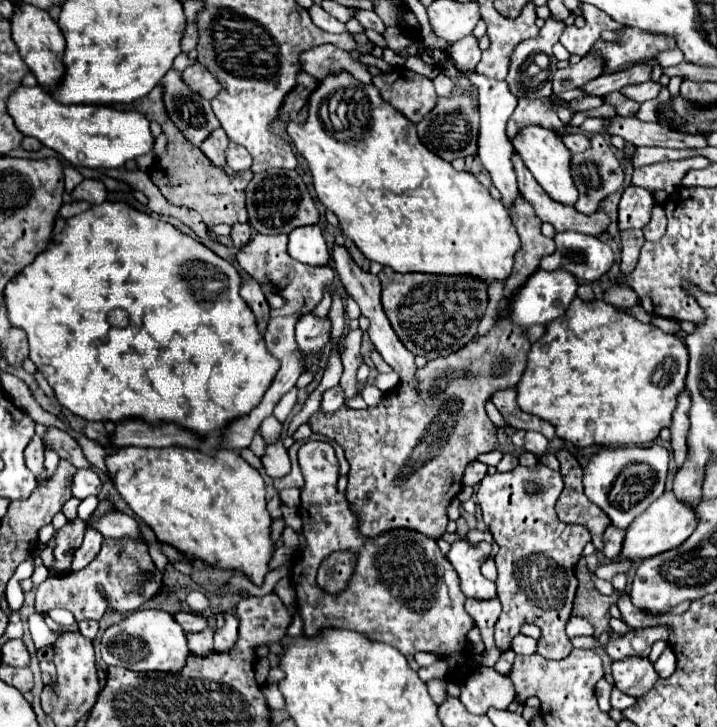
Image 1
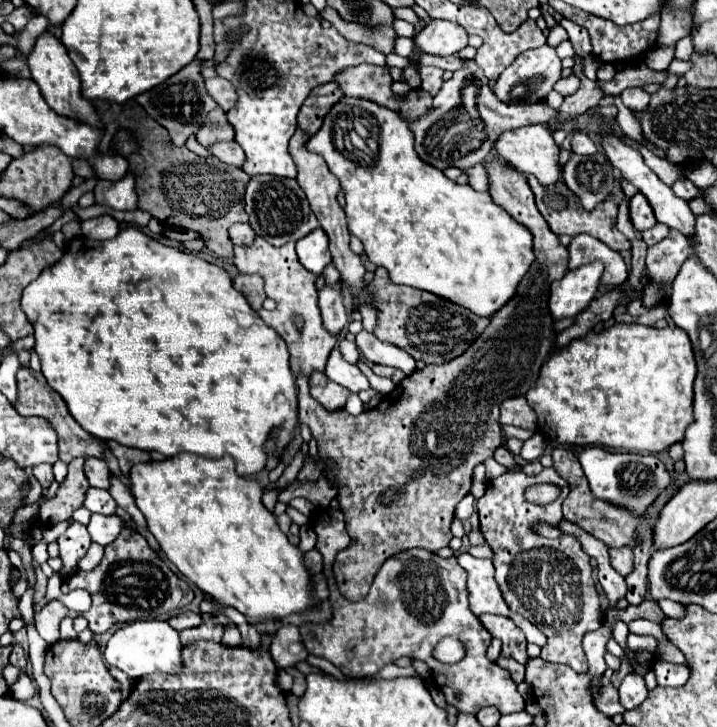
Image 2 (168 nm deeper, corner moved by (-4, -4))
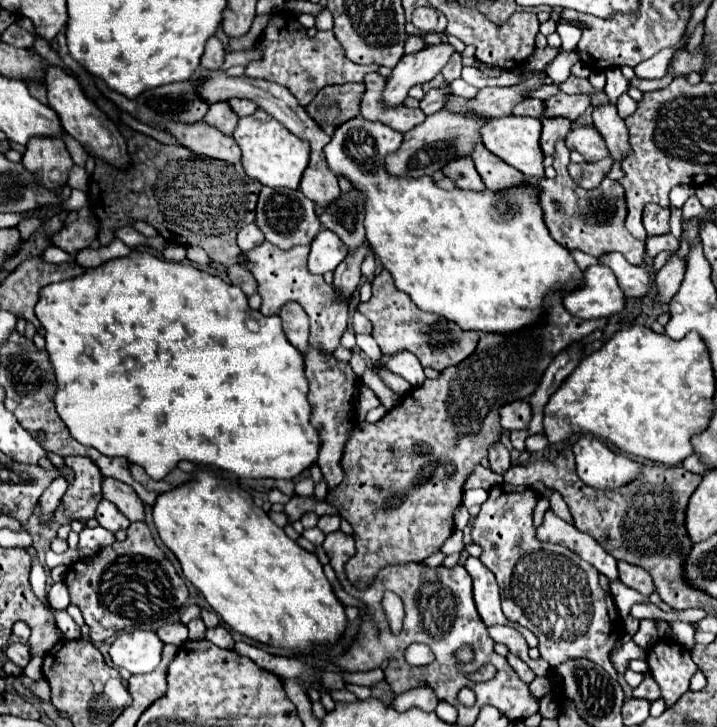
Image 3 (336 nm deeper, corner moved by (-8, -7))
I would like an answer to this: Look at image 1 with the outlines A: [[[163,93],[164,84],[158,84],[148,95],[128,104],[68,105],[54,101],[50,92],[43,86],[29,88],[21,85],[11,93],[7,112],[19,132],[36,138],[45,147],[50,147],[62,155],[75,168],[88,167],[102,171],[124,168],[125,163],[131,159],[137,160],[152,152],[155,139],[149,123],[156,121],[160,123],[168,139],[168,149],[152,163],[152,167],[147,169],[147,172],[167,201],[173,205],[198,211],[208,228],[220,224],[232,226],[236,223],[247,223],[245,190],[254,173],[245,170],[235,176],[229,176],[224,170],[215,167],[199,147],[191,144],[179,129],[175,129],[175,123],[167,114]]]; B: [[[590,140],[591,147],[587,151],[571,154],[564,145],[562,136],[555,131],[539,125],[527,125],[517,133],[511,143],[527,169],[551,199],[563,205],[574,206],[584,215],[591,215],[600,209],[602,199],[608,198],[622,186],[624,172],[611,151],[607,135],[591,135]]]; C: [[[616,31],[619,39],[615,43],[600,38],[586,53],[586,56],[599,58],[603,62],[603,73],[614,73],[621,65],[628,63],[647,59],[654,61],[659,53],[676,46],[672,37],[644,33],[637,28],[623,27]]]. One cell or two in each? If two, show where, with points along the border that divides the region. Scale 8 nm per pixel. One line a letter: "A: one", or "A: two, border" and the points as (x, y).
A: two, border (116, 107), (120, 109), (134, 109), (149, 121)
B: two, border (572, 154), (569, 163), (570, 174), (578, 190), (578, 198), (574, 205)
C: one

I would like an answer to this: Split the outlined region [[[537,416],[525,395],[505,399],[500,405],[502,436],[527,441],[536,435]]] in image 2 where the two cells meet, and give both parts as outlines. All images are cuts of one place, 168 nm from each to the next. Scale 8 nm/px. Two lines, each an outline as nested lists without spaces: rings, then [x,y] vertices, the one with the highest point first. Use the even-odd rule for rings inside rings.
[[[525,395],[505,399],[500,405],[500,425],[536,431],[537,416]]]
[[[508,425],[502,426],[502,436],[507,438],[516,438],[524,442],[531,439],[533,435],[536,435],[536,431],[526,430]]]

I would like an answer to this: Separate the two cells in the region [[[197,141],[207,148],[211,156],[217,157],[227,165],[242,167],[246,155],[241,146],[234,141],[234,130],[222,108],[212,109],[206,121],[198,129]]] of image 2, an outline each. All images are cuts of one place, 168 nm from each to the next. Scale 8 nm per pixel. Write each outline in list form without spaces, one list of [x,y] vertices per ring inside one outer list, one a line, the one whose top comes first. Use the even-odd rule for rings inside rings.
[[[222,108],[212,109],[207,114],[206,121],[198,129],[197,141],[203,147],[210,147],[214,143],[234,140],[234,130]]]
[[[234,140],[214,143],[214,145],[206,148],[211,156],[217,157],[217,159],[223,163],[227,163],[227,165],[242,167],[246,159],[243,149],[241,149],[241,146]]]

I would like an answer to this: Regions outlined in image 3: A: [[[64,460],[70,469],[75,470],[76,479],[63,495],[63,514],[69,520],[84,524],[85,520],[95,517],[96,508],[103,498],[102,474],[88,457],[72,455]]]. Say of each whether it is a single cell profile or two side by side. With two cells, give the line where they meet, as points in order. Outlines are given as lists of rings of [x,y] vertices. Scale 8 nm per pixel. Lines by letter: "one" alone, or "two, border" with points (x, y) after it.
A: one

